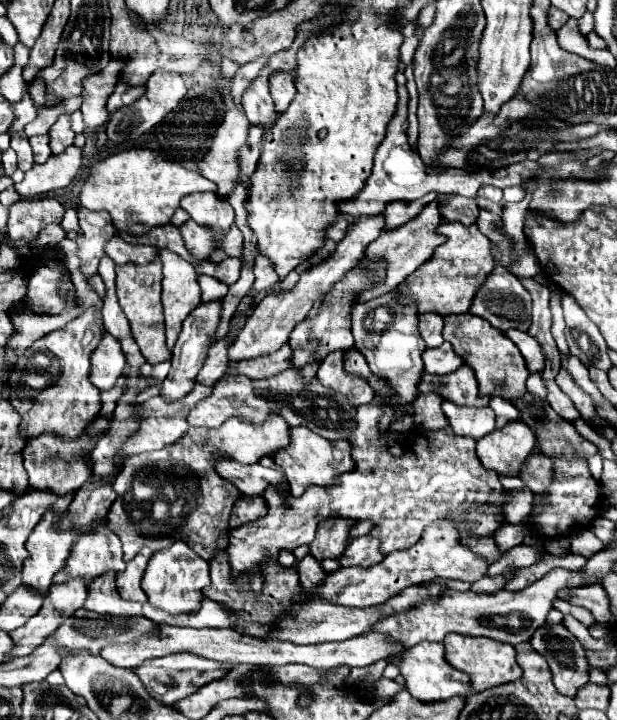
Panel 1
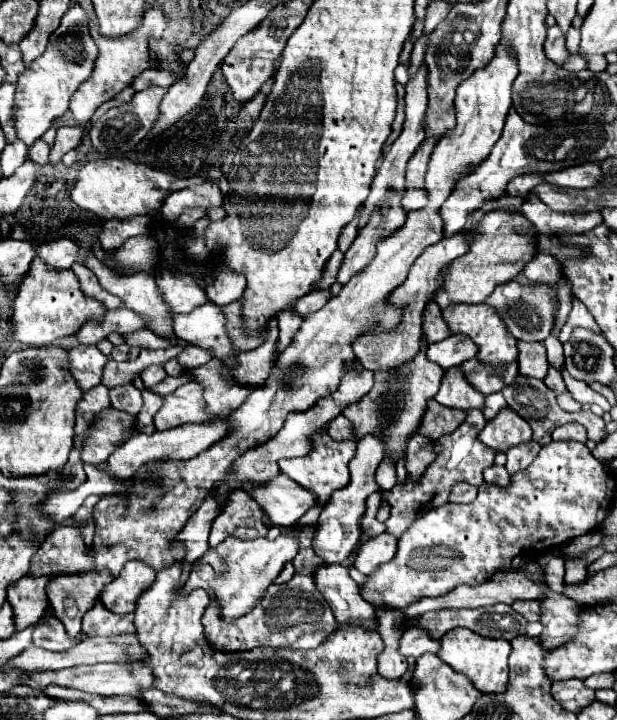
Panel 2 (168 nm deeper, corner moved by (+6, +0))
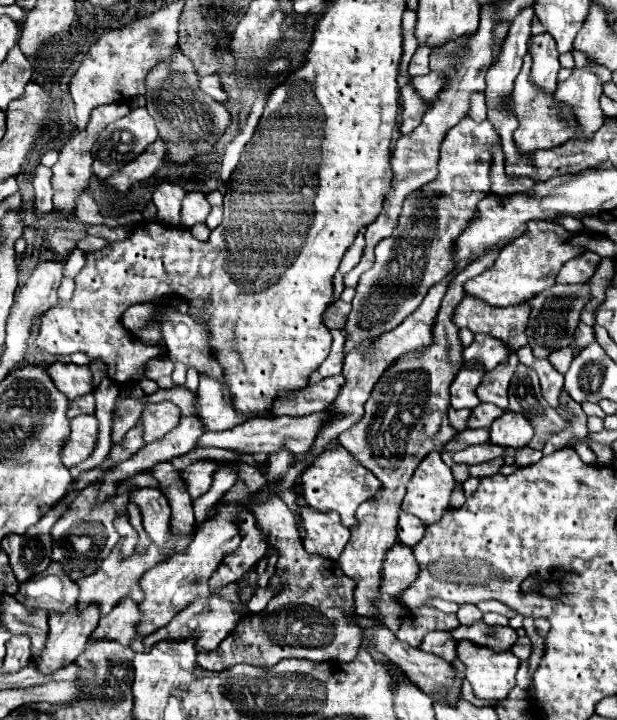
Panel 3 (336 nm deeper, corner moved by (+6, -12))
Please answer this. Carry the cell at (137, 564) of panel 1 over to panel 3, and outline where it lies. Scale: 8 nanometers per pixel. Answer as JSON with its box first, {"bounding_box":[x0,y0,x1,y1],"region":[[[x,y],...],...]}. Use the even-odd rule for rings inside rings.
{"bounding_box":[94,598,144,650],"region":[[[122,598],[108,616],[102,616],[94,636],[108,636],[110,640],[120,640],[134,650],[144,650],[144,638],[138,634],[138,622],[142,620],[142,610],[132,598]]]}

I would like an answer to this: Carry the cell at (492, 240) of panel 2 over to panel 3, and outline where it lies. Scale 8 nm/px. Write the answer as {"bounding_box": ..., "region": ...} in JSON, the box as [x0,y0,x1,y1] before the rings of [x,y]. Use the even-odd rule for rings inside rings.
{"bounding_box":[466,220,584,306],"region":[[[530,220],[528,232],[506,244],[492,268],[466,282],[466,294],[484,300],[490,306],[512,306],[540,294],[544,288],[554,286],[554,278],[562,264],[584,250],[566,244],[566,238],[570,238],[570,232],[566,232],[562,226],[546,220]]]}

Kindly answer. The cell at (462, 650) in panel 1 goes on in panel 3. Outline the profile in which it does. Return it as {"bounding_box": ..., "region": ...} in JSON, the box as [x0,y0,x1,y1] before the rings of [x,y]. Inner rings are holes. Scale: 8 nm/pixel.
{"bounding_box":[456,640,520,702],"region":[[[460,640],[456,654],[466,666],[466,680],[472,684],[474,696],[500,702],[514,688],[514,676],[520,660],[508,652],[492,652],[468,640]]]}

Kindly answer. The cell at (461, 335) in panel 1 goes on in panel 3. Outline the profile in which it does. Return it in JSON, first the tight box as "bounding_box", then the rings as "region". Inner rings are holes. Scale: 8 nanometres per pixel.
{"bounding_box":[452,296,528,352],"region":[[[464,296],[464,300],[456,306],[452,322],[458,328],[468,328],[472,334],[488,334],[502,340],[510,352],[518,352],[528,344],[524,336],[528,304],[488,308],[488,304],[480,304],[480,300],[472,300],[472,296]]]}

